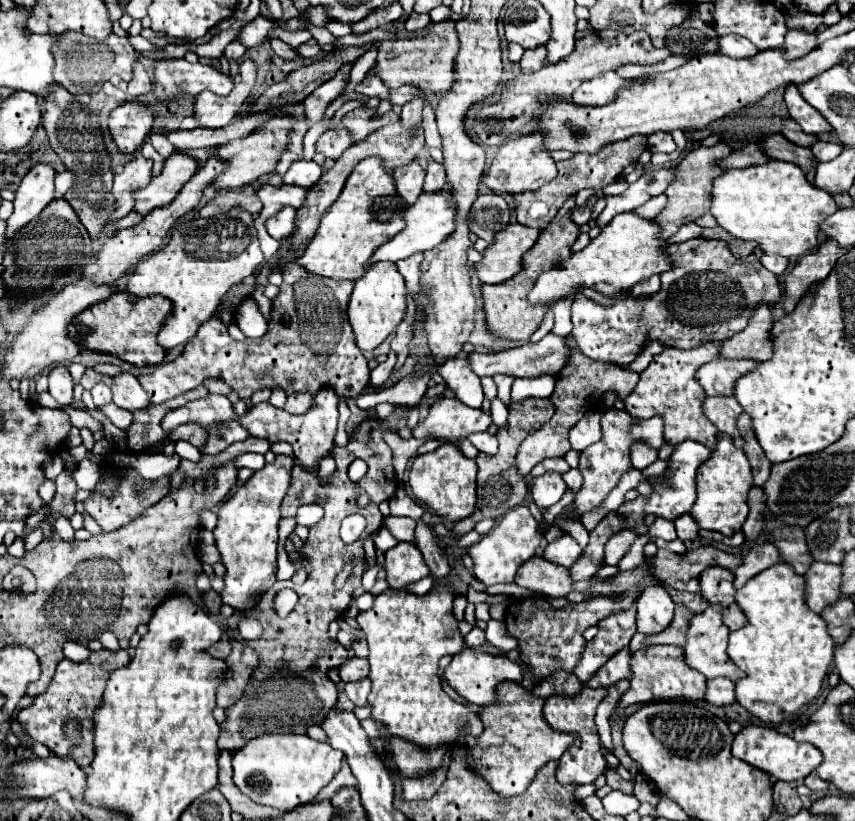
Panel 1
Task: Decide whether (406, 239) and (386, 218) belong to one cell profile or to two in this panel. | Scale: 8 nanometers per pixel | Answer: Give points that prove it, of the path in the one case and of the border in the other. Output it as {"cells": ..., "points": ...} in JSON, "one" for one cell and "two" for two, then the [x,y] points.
{"cells":"two","points":[[370,259],[378,247],[387,243],[405,227],[403,214],[404,211],[407,211],[407,205]]}

